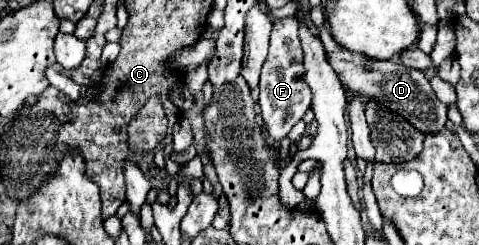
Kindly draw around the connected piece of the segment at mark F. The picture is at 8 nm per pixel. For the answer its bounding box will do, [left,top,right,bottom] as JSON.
[258,17,312,141]

